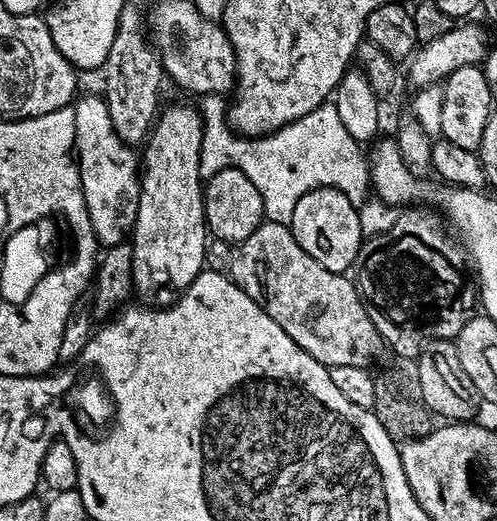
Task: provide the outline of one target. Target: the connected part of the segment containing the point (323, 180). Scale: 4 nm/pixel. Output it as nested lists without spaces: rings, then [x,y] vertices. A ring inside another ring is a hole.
[[[206,96],[199,105],[200,115],[203,116],[203,133],[201,141],[201,161],[198,162],[199,175],[203,180],[209,180],[225,168],[240,169],[252,181],[261,193],[264,218],[268,222],[290,226],[293,209],[297,201],[305,193],[315,188],[331,187],[349,197],[349,203],[354,207],[361,207],[371,195],[370,164],[368,158],[362,155],[362,146],[349,135],[338,116],[334,102],[328,101],[315,110],[311,110],[305,117],[288,126],[279,128],[263,136],[244,136],[235,132],[227,121],[229,110],[224,96]]]

